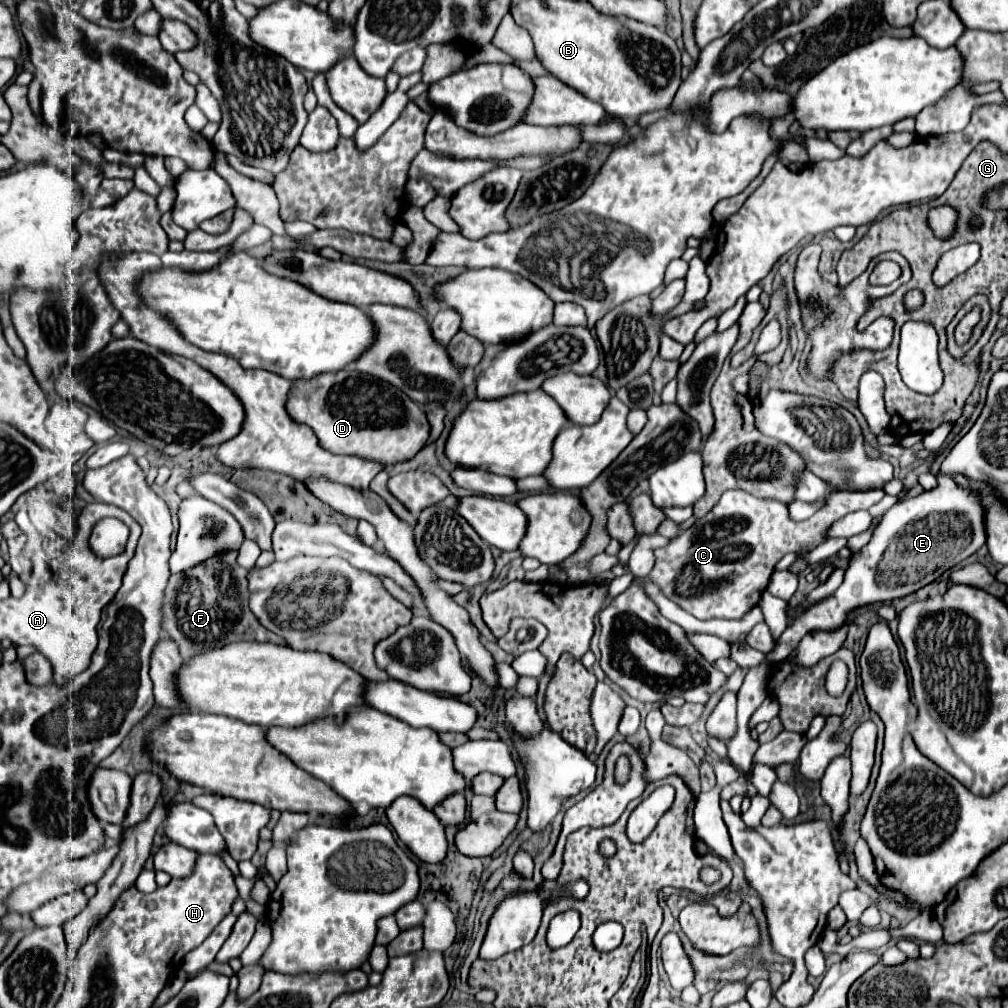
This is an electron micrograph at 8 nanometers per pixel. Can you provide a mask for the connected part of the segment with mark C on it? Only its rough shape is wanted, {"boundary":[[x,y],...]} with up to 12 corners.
{"boundary":[[741,490],[655,552],[699,620],[741,618],[773,566],[883,490],[835,492],[803,522]]}

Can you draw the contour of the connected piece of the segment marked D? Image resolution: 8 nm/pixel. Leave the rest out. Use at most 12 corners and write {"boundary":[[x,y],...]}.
{"boundary":[[349,368],[293,380],[285,408],[319,446],[387,466],[429,436],[425,412]]}

